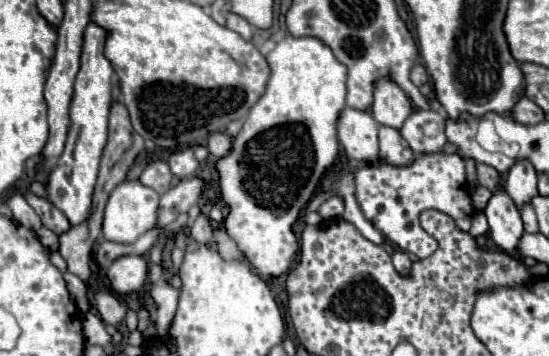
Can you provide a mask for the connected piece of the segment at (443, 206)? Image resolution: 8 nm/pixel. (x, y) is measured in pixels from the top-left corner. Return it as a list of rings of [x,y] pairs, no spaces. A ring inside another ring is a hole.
[[[424,154],[408,166],[392,166],[386,162],[366,164],[356,172],[356,198],[364,218],[368,218],[386,240],[390,240],[398,250],[412,252],[418,258],[428,258],[438,248],[434,236],[420,226],[420,214],[424,210],[448,214],[462,232],[470,230],[474,216],[466,186],[464,160],[458,154]]]

